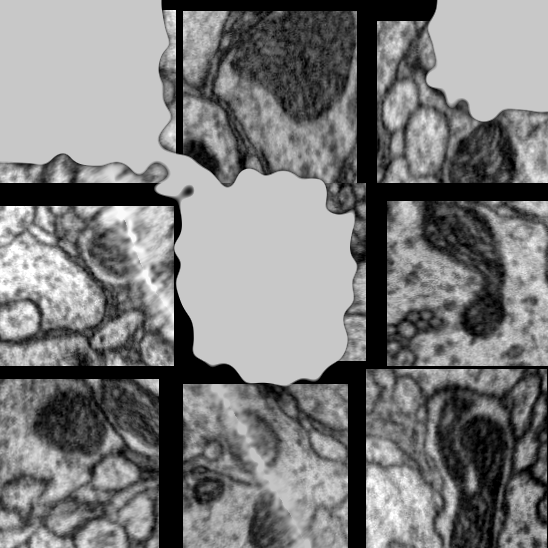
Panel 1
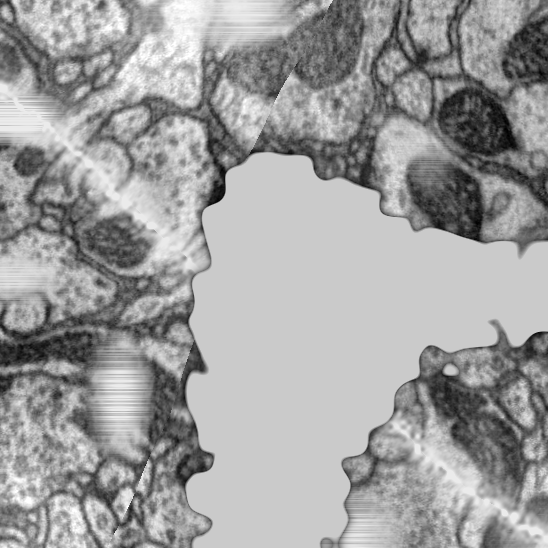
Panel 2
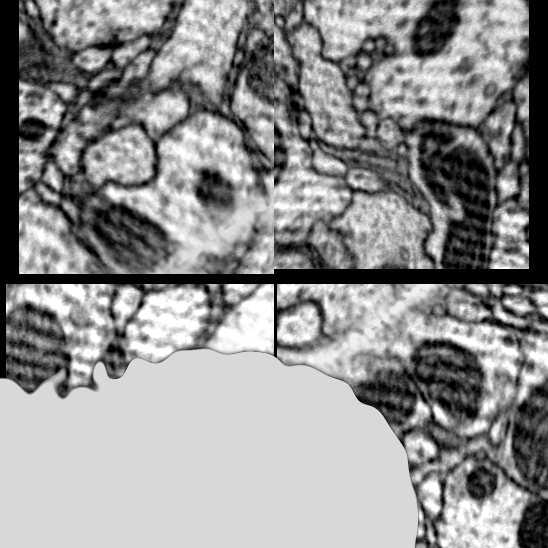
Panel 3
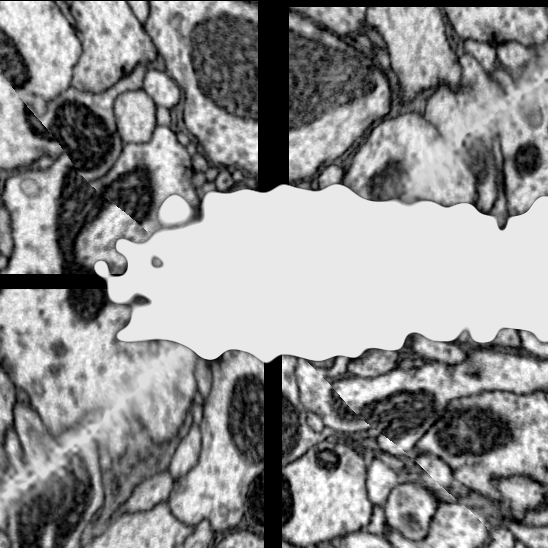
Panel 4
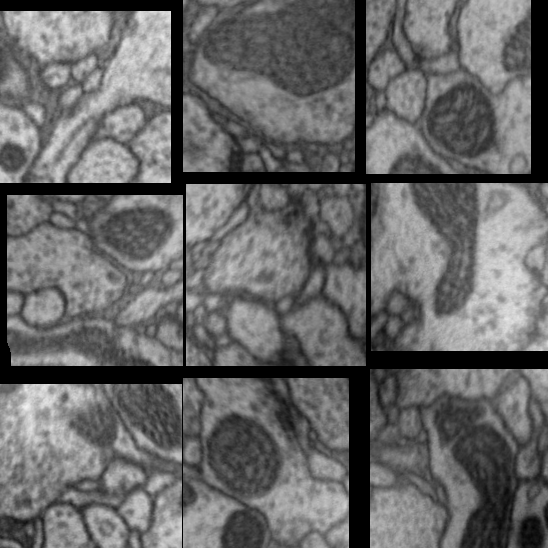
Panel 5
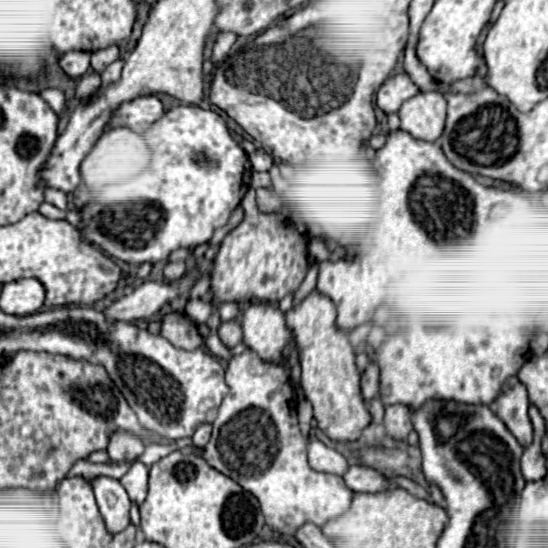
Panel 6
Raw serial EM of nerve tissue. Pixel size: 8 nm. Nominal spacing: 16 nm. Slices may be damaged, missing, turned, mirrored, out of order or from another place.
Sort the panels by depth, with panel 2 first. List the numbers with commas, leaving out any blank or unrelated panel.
2, 5, 6, 3, 1, 4

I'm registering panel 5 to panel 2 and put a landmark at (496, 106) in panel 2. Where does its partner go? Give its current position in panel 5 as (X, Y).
(487, 102)

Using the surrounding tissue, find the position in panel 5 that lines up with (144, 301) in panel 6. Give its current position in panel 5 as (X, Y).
(143, 306)

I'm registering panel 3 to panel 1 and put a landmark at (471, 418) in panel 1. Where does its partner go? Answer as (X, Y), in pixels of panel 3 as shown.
(450, 150)

